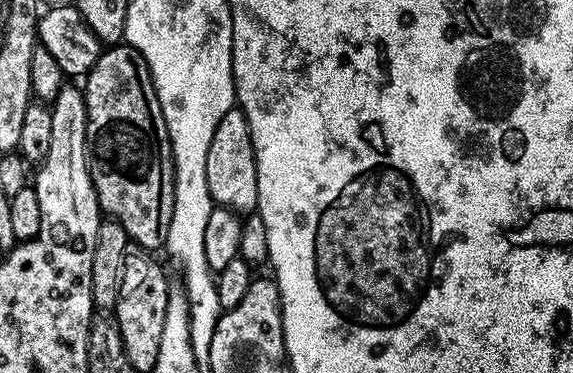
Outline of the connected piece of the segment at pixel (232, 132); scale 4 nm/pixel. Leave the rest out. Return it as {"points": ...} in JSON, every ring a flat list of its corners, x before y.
{"points":[[233,108,218,120,214,136,210,140,210,152,206,155,206,185,210,188,213,203,235,210,241,216,247,216,256,210,258,200,258,168,256,153,250,136,250,124,243,110]]}

